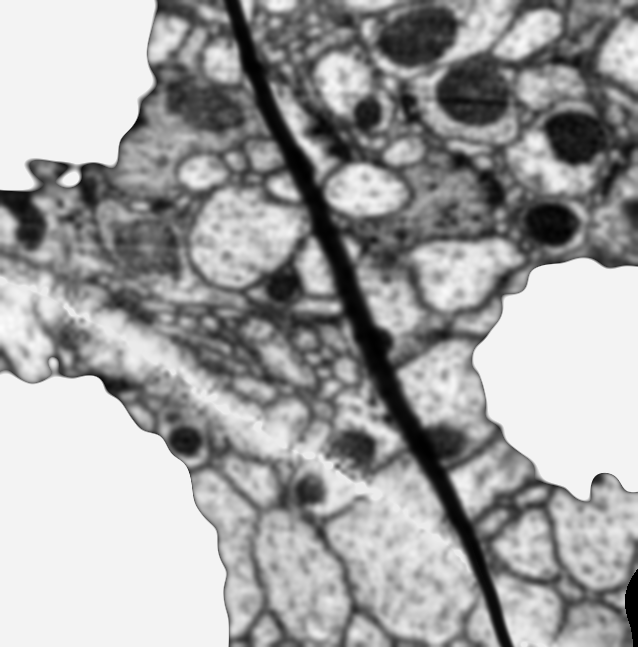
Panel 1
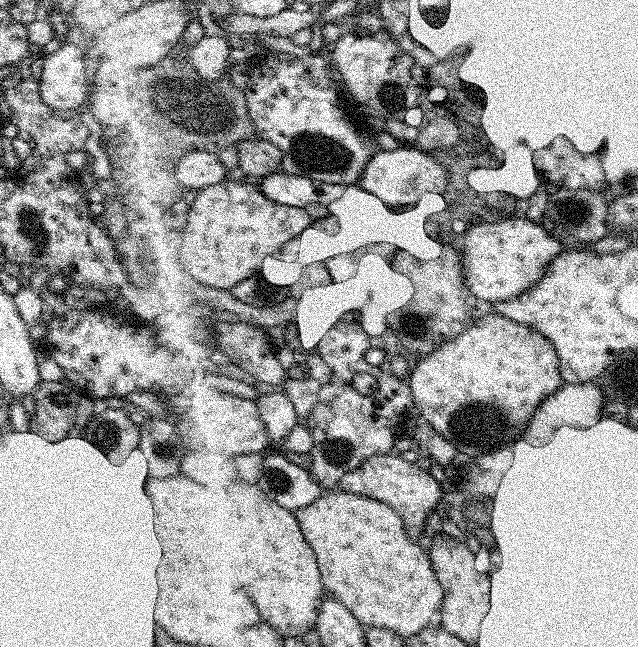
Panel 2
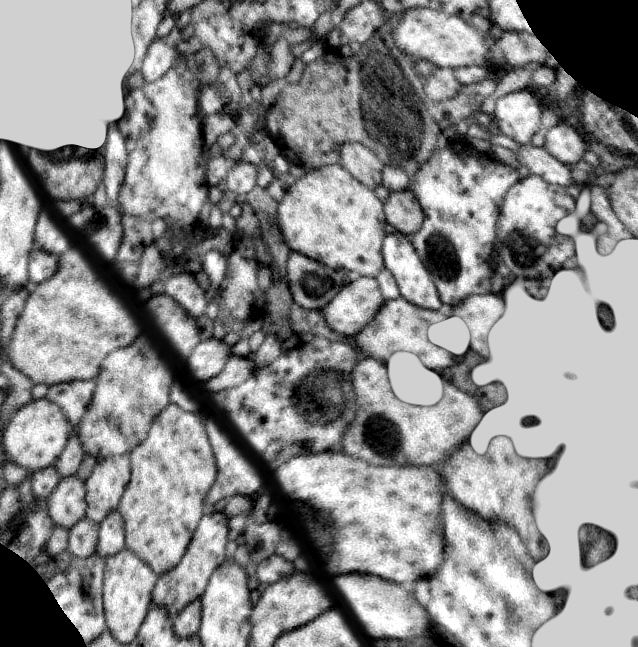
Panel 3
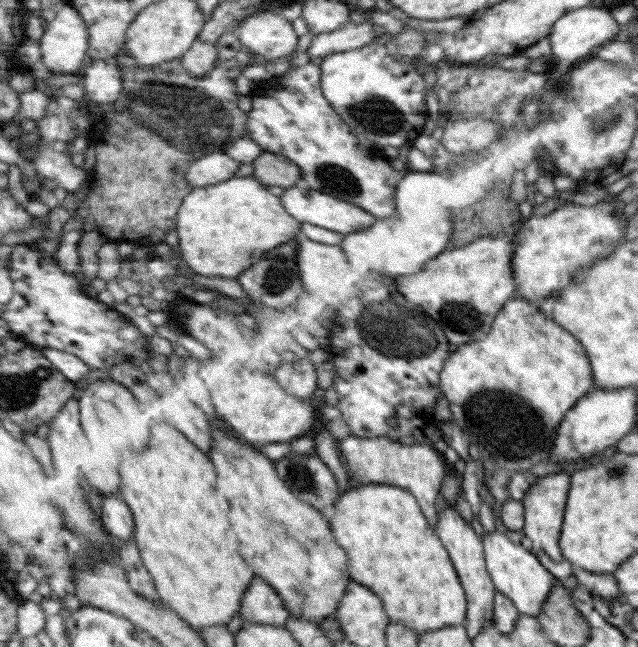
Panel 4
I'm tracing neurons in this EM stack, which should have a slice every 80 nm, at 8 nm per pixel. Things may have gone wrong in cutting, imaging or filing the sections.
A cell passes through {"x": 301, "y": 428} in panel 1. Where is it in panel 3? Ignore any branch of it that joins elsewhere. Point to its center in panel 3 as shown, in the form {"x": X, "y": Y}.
{"x": 209, "y": 358}

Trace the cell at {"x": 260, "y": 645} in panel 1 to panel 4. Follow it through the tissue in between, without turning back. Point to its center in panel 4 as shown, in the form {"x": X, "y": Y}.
{"x": 261, "y": 605}

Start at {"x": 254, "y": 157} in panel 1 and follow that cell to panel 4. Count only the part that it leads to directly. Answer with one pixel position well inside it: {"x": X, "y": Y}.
{"x": 276, "y": 170}

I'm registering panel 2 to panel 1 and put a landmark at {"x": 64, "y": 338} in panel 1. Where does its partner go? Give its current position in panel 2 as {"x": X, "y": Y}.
{"x": 47, "y": 348}

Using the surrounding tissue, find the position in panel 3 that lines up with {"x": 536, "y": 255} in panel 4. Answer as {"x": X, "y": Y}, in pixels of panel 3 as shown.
{"x": 499, "y": 478}

